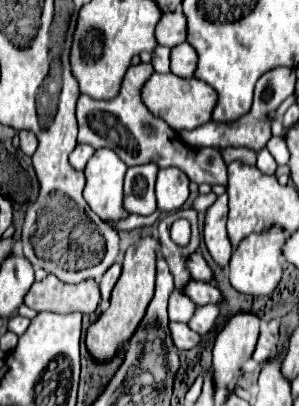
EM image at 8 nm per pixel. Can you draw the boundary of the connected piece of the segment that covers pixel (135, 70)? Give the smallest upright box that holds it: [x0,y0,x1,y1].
[76,64,228,184]

